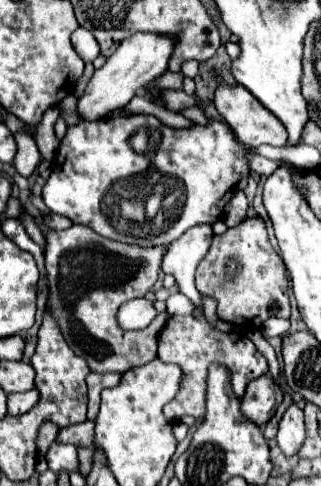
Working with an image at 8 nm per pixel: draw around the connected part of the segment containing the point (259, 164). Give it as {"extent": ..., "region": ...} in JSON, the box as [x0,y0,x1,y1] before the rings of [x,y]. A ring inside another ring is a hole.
{"extent":[249,156,279,176],"region":[[[253,156],[249,158],[249,164],[251,164],[251,172],[259,172],[263,176],[269,176],[275,172],[275,168],[279,168],[279,162],[273,162],[273,160],[267,160],[263,156]]]}

